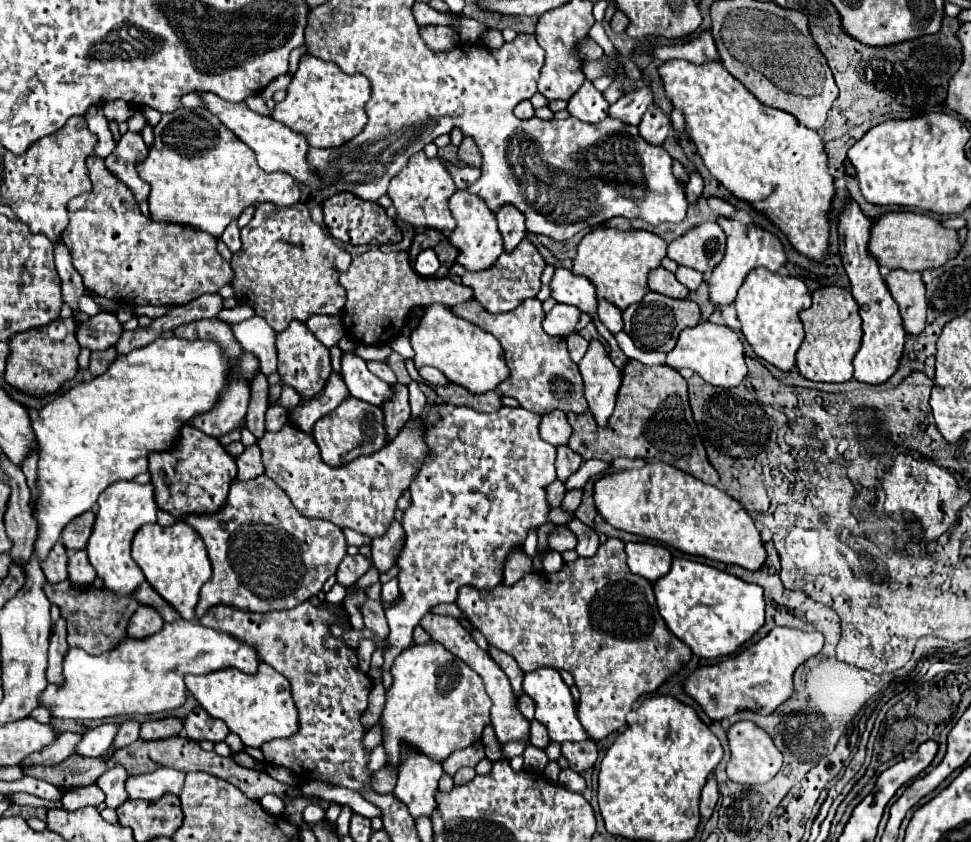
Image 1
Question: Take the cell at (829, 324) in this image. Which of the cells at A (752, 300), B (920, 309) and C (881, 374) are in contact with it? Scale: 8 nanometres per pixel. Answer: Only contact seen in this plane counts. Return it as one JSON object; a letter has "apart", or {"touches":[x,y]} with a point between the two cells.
{"A":{"touches":[803,328]},"B":"apart","C":{"touches":[861,328]}}

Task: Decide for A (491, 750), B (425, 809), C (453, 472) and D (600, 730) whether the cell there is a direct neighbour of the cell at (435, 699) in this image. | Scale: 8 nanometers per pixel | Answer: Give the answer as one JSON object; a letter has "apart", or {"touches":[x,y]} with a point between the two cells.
{"A":{"touches":[483,729]},"B":{"touches":[427,756]},"C":{"touches":[406,648]},"D":"apart"}

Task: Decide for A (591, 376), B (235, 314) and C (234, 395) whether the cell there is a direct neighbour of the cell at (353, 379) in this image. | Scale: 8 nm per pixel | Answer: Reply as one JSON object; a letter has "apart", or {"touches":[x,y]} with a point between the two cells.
{"A":"apart","B":"apart","C":"apart"}

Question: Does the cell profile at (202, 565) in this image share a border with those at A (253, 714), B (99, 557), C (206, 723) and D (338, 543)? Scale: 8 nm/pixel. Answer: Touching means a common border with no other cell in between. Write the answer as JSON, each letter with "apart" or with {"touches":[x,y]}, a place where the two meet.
{"A":"apart","B":{"touches":[131,547]},"C":"apart","D":{"touches":[208,559]}}

